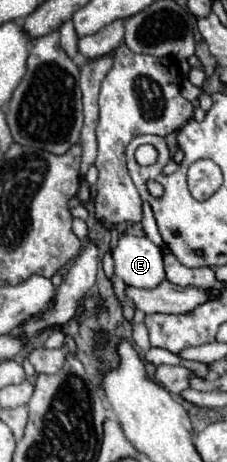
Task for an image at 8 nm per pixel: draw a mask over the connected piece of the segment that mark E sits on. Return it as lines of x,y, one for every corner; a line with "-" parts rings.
121,236
115,250
115,276
127,286
153,288
165,280
163,254
147,236

